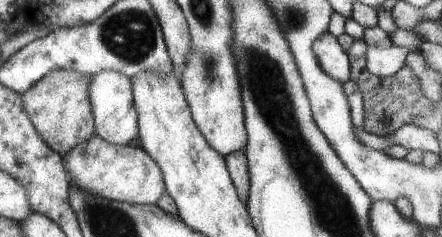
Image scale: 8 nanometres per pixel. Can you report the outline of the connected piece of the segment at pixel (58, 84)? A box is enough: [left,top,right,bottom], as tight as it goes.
[24,69,97,155]

